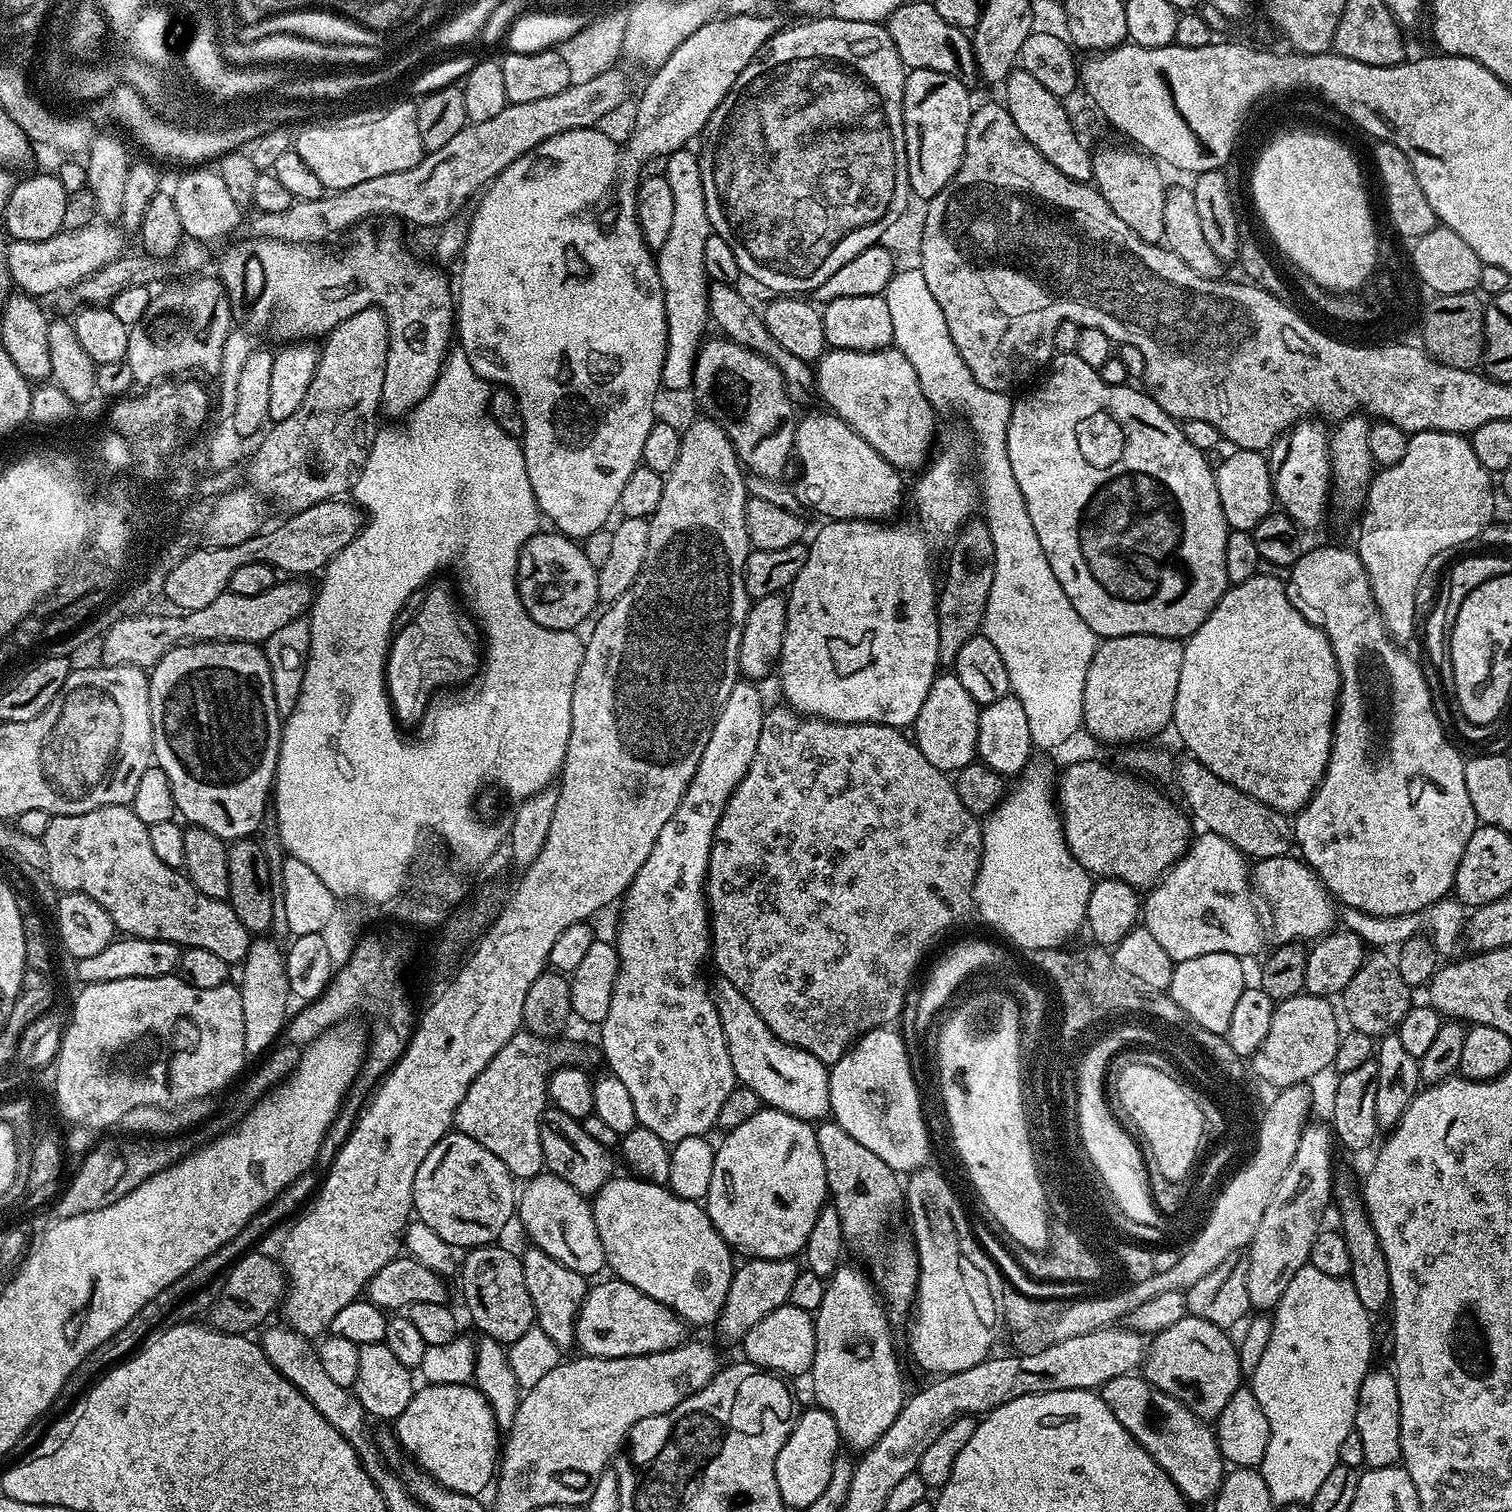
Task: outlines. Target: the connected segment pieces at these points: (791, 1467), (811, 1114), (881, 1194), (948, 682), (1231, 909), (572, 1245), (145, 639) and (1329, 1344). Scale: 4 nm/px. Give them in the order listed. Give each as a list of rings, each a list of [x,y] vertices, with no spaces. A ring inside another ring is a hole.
[[[809,1406],[799,1413],[794,1430],[786,1438],[782,1450],[778,1450],[776,1459],[776,1481],[778,1494],[782,1494],[785,1509],[803,1510],[826,1490],[826,1482],[830,1482],[830,1470],[841,1451],[842,1441],[838,1428],[834,1426],[834,1418],[826,1414],[826,1410]]]
[[[723,978],[717,979],[717,981],[717,984],[711,985],[710,991],[714,1006],[718,1010],[718,1018],[722,1022],[722,1034],[726,1034],[726,1042],[730,1050],[730,1062],[734,1066],[737,1081],[743,1087],[754,1090],[754,1094],[758,1094],[761,1105],[777,1108],[799,1120],[823,1121],[832,1110],[830,1086],[828,1085],[829,1065],[823,1064],[818,1058],[814,1058],[814,1054],[779,1040],[774,1034],[774,1030],[770,1030],[770,1026],[766,1026],[766,1022],[762,1022],[758,1010],[754,1010],[754,1006],[750,1006],[750,1002],[746,1002],[742,990],[738,990],[738,986],[734,986],[734,982]]]
[[[820,1122],[815,1125],[815,1130],[818,1150],[826,1166],[830,1202],[838,1210],[838,1218],[842,1218],[844,1243],[872,1267],[870,1280],[882,1297],[889,1317],[908,1316],[913,1311],[916,1299],[919,1258],[911,1239],[892,1240],[888,1233],[892,1211],[902,1204],[901,1177],[890,1166],[886,1166],[878,1154],[870,1154],[862,1142],[850,1138],[842,1126],[834,1122]]]
[[[954,674],[937,675],[930,686],[930,694],[926,694],[926,702],[922,702],[922,710],[918,710],[914,725],[914,742],[918,750],[922,750],[930,766],[938,766],[938,770],[955,774],[977,759],[980,709],[981,705],[976,704],[974,698],[970,698],[970,693],[962,686],[962,682],[958,682]]]
[[[1207,830],[1200,833],[1189,843],[1188,851],[1183,857],[1176,861],[1167,872],[1164,873],[1162,879],[1143,897],[1142,900],[1142,924],[1143,927],[1150,930],[1150,934],[1154,934],[1156,939],[1162,946],[1162,950],[1166,950],[1166,954],[1170,954],[1173,962],[1189,960],[1190,958],[1198,958],[1202,954],[1234,954],[1241,958],[1249,958],[1264,944],[1264,932],[1260,929],[1260,916],[1256,913],[1256,904],[1251,900],[1254,896],[1253,889],[1250,887],[1250,860],[1236,849],[1230,842],[1226,842],[1226,838],[1222,838],[1218,834]]]
[[[547,1170],[541,1172],[519,1189],[515,1215],[525,1234],[532,1239],[529,1241],[550,1254],[550,1258],[562,1262],[562,1266],[570,1266],[570,1270],[585,1278],[599,1277],[599,1272],[605,1271],[604,1247],[602,1238],[598,1238],[598,1226],[594,1226],[592,1205],[585,1193],[574,1190],[570,1182],[562,1182],[562,1178]]]
[[[288,578],[283,582],[277,582],[270,590],[262,590],[262,594],[234,594],[232,591],[226,591],[218,594],[218,598],[214,598],[214,602],[210,602],[210,606],[202,606],[202,610],[194,610],[183,614],[172,614],[176,616],[150,616],[151,614],[141,614],[136,616],[126,617],[124,620],[118,621],[110,626],[107,632],[103,635],[101,646],[101,658],[105,664],[134,664],[137,668],[151,670],[161,658],[168,653],[168,649],[181,642],[207,642],[210,640],[229,640],[230,642],[246,642],[247,644],[263,645],[265,640],[270,638],[270,634],[275,634],[276,631],[282,630],[282,626],[286,626],[290,622],[301,619],[311,609],[314,599],[313,585],[308,585],[309,581],[304,578]]]
[[[1310,1263],[1304,1265],[1294,1278],[1290,1278],[1290,1286],[1286,1286],[1286,1294],[1276,1303],[1274,1311],[1271,1313],[1272,1329],[1270,1330],[1270,1340],[1266,1343],[1266,1348],[1262,1351],[1262,1358],[1258,1361],[1258,1366],[1250,1376],[1250,1387],[1254,1398],[1258,1398],[1258,1406],[1262,1406],[1262,1414],[1266,1414],[1266,1422],[1270,1422],[1270,1442],[1266,1442],[1266,1454],[1262,1458],[1258,1469],[1260,1475],[1266,1482],[1266,1487],[1270,1492],[1270,1498],[1276,1506],[1282,1504],[1304,1504],[1307,1505],[1318,1494],[1318,1486],[1334,1470],[1338,1462],[1338,1446],[1346,1439],[1346,1434],[1354,1431],[1356,1426],[1356,1403],[1358,1402],[1358,1390],[1366,1378],[1366,1374],[1373,1367],[1372,1364],[1372,1320],[1373,1317],[1364,1309],[1362,1302],[1358,1302],[1358,1294],[1354,1294],[1354,1286],[1351,1279],[1322,1274],[1322,1270],[1314,1270]]]

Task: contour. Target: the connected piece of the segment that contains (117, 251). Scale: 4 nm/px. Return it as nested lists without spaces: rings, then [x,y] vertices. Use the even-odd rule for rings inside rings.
[[[93,222],[80,229],[62,230],[50,238],[38,242],[29,240],[12,240],[8,246],[9,274],[13,285],[19,291],[30,296],[45,298],[59,288],[71,290],[75,284],[82,282],[114,262],[125,251],[125,233],[112,222]]]

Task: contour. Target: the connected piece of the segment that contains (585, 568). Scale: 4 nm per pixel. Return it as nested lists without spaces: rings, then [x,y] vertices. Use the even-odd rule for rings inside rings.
[[[544,530],[533,535],[520,552],[516,571],[519,597],[527,613],[540,626],[573,631],[599,605],[598,572],[575,539]]]

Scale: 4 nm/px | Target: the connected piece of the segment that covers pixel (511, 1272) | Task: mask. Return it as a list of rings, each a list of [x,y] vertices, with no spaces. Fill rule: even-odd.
[[[499,1243],[483,1244],[481,1248],[471,1249],[468,1256],[463,1257],[458,1268],[460,1276],[460,1288],[464,1291],[464,1304],[468,1307],[468,1316],[476,1323],[477,1333],[494,1338],[502,1345],[513,1344],[526,1334],[536,1323],[536,1311],[534,1302],[530,1298],[530,1290],[526,1290],[526,1274],[517,1253],[512,1253],[508,1248],[499,1248]]]

